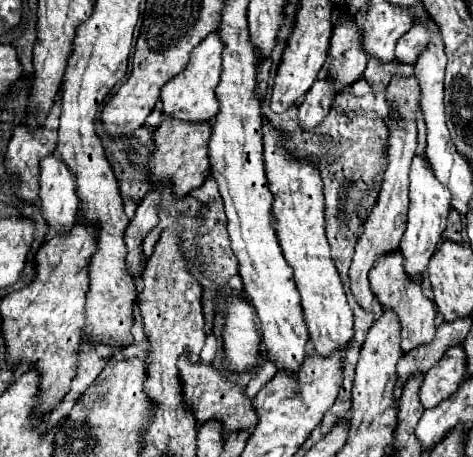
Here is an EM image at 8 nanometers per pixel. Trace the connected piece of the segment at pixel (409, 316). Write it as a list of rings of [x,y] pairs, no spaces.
[[[391,250],[379,256],[373,270],[369,272],[369,280],[371,280],[371,290],[377,296],[377,300],[383,304],[383,308],[391,308],[397,312],[401,322],[401,348],[403,352],[409,352],[421,344],[431,342],[431,338],[435,336],[435,324],[433,324],[435,304],[427,296],[427,290],[421,278],[409,280],[409,276],[405,276],[407,272],[403,264],[405,264],[405,258],[401,250]]]

